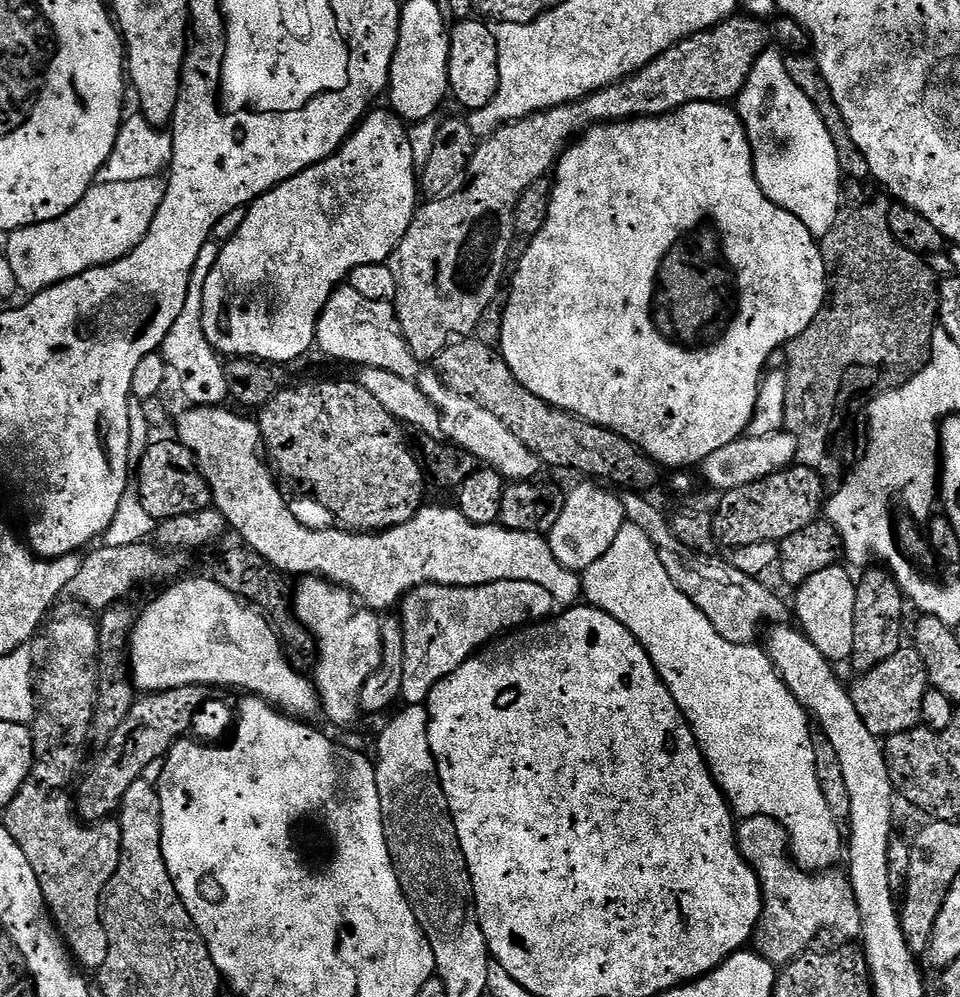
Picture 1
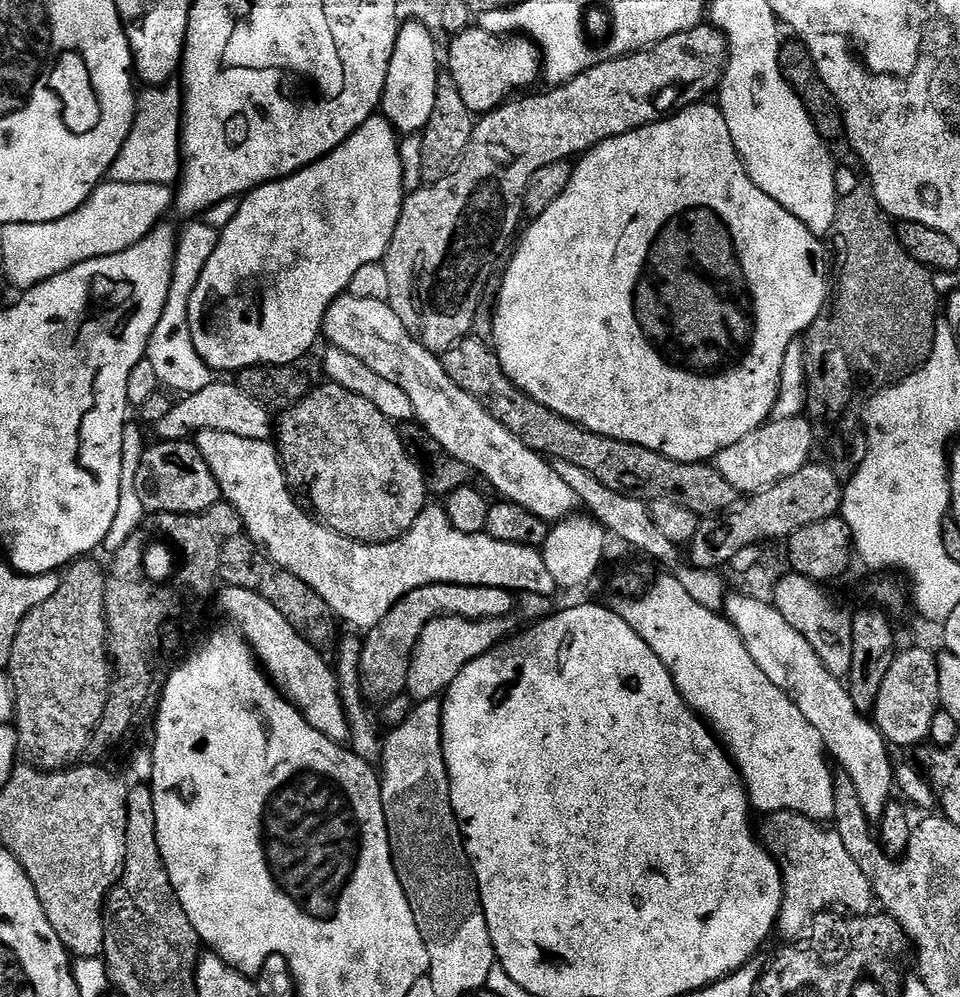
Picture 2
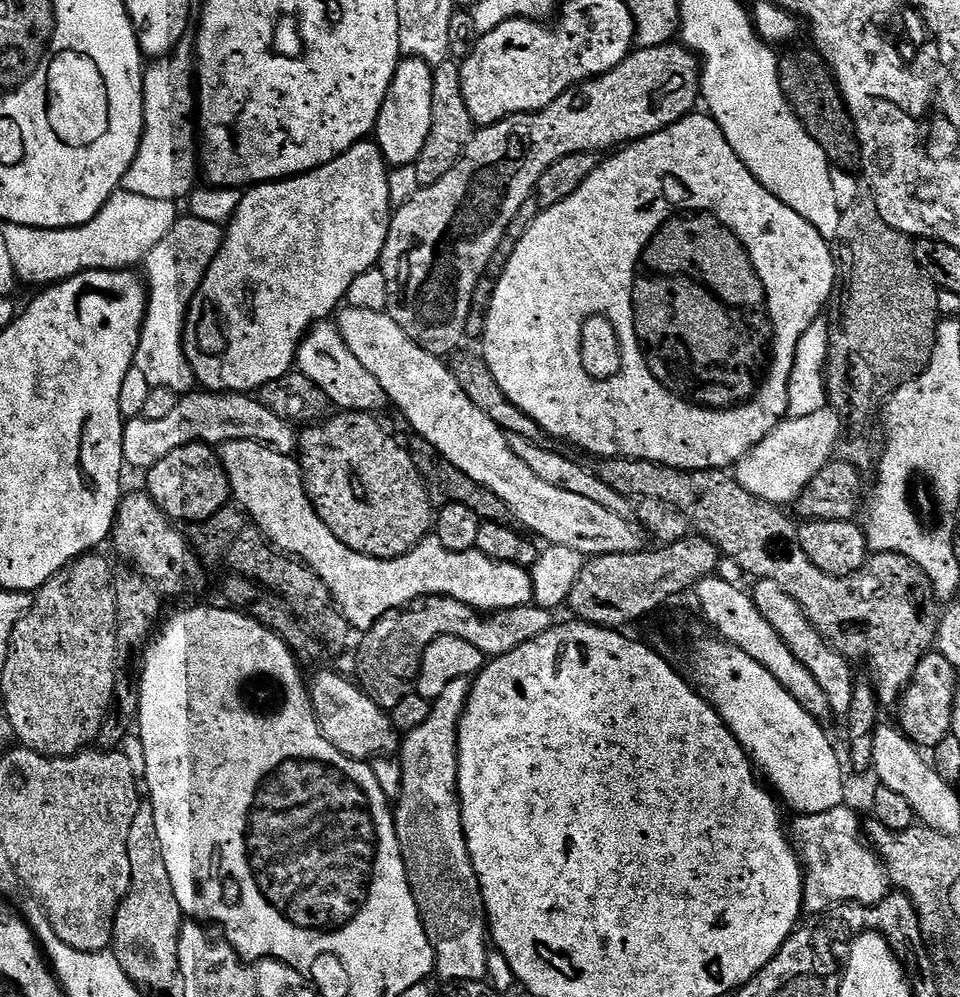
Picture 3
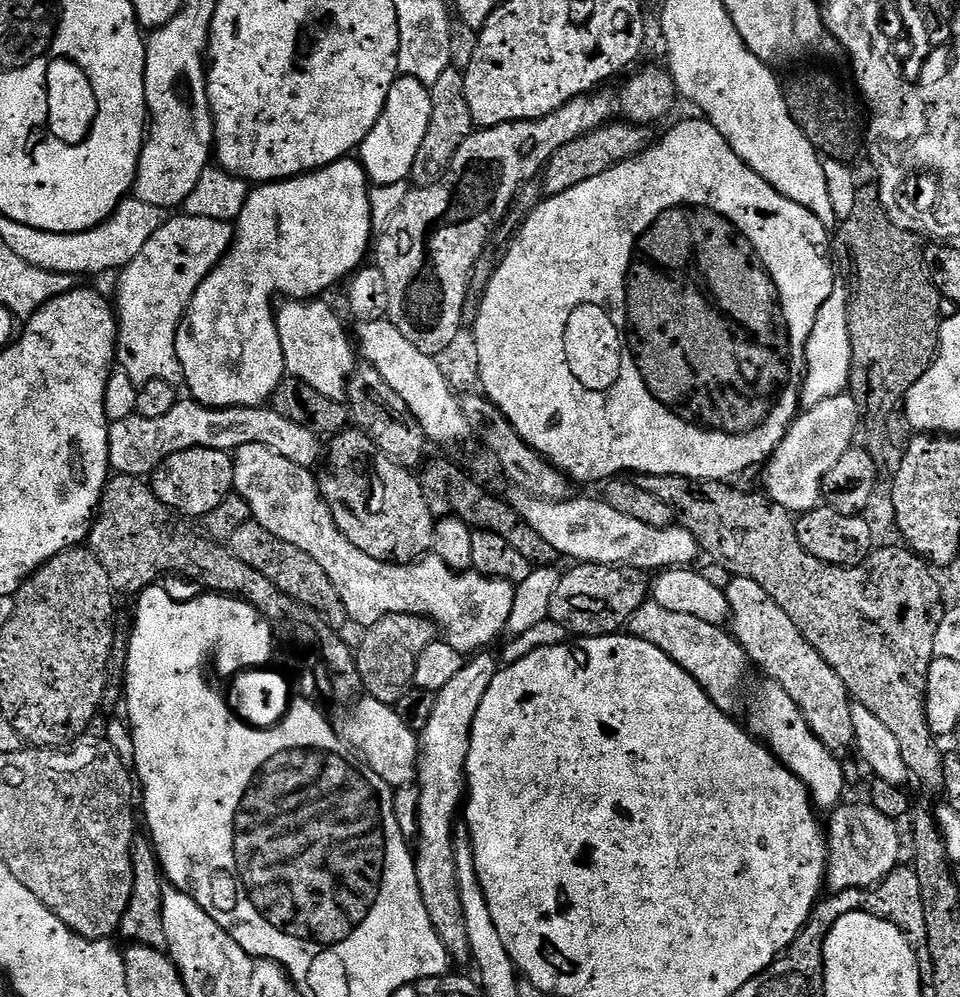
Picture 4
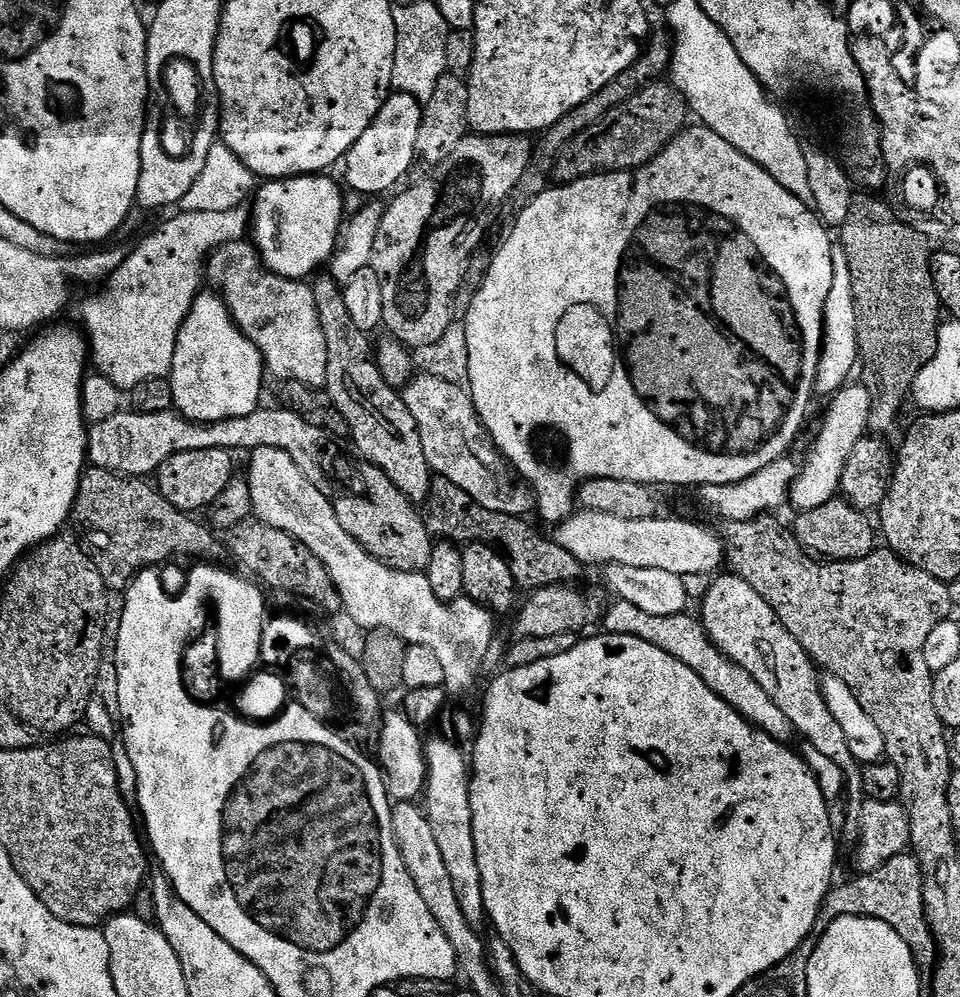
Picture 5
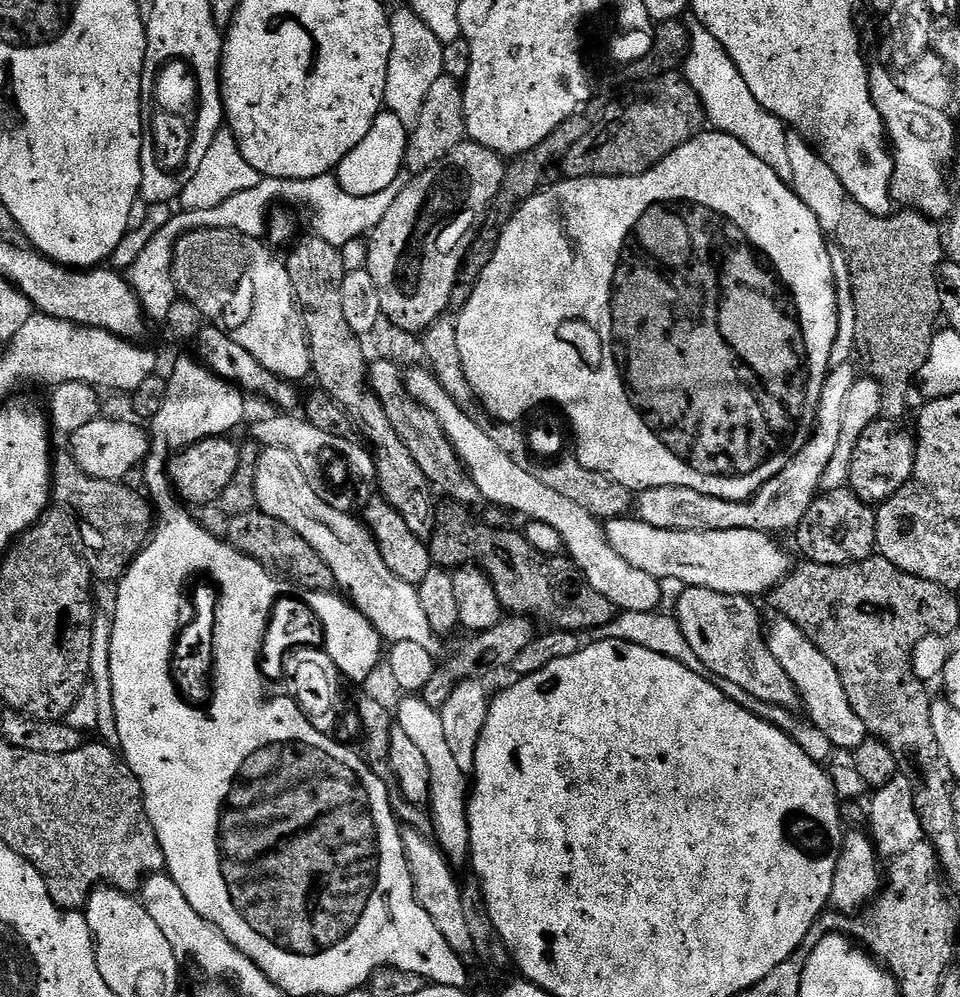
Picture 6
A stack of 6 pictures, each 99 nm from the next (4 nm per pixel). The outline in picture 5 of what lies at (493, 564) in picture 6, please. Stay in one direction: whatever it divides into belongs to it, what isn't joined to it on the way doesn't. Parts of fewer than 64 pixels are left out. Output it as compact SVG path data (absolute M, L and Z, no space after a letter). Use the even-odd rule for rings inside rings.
M436 476L430 486L430 496L426 501L426 523L428 532L434 538L443 538L457 546L467 546L473 542L478 544L488 544L495 548L497 552L504 553L509 564L512 565L512 573L517 585L521 589L535 590L538 588L549 588L555 584L575 585L576 580L583 572L586 572L585 565L580 563L570 550L566 550L561 544L556 543L555 539L543 536L532 524L527 524L524 516L511 516L510 514L498 514L498 510L486 510L486 506L478 506L466 490L458 490L454 482L446 482L446 478Z

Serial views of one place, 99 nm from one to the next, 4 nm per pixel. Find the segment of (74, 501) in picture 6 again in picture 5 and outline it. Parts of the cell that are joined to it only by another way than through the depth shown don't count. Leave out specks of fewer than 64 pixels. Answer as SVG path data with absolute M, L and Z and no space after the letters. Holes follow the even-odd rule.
M85 467L74 516L84 523L83 539L86 544L88 539L94 566L113 593L123 593L139 573L155 569L160 566L156 564L175 556L193 556L196 562L220 562L226 556L225 541L207 523L199 524L199 519L170 506L159 488L144 478Z

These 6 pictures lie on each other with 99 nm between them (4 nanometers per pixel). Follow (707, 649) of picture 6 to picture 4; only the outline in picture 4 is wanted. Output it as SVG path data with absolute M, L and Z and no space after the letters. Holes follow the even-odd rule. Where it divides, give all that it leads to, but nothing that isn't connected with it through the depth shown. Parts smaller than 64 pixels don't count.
M733 576L728 589L728 611L730 613L730 631L744 647L753 665L757 664L768 675L773 684L782 686L802 712L802 718L814 730L814 734L828 748L829 752L843 754L856 742L854 722L852 721L852 705L846 686L834 670L830 670L830 662L802 638L802 630L790 622L786 610L758 586L750 578Z

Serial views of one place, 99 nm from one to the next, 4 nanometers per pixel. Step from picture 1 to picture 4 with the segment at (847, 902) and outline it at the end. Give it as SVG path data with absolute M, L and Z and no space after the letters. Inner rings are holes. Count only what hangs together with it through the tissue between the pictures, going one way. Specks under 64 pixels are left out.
M868 802L863 804L841 803L831 809L832 816L826 820L826 839L828 842L828 866L826 869L826 884L833 893L851 892L853 890L871 890L885 880L891 872L896 871L900 860L900 832L897 821L891 820L884 814L880 814Z

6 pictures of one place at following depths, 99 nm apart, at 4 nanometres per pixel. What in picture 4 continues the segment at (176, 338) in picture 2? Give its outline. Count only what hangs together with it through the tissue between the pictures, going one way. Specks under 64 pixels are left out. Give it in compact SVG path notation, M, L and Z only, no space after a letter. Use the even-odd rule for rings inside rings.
M183 214L176 215L173 220L172 217L165 219L164 223L160 225L160 229L154 234L154 238L150 238L150 242L146 242L146 246L142 246L138 258L131 260L127 266L119 269L118 272L120 281L116 284L116 300L114 296L114 311L116 313L116 364L137 386L151 380L170 382L177 386L184 384L184 371L178 362L178 350L176 349L176 335L180 329L180 322L184 319L184 311L188 309L188 303L192 301L192 296L198 290L200 283L211 274L213 268L223 260L224 255L228 253L228 249L232 247L234 228L229 221L215 220L214 218L194 218L193 216L185 216Z

